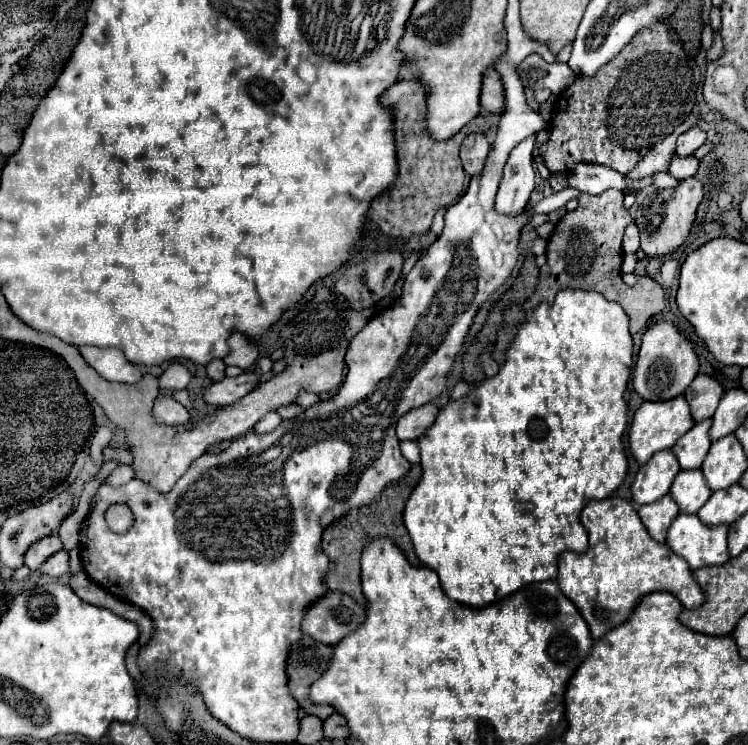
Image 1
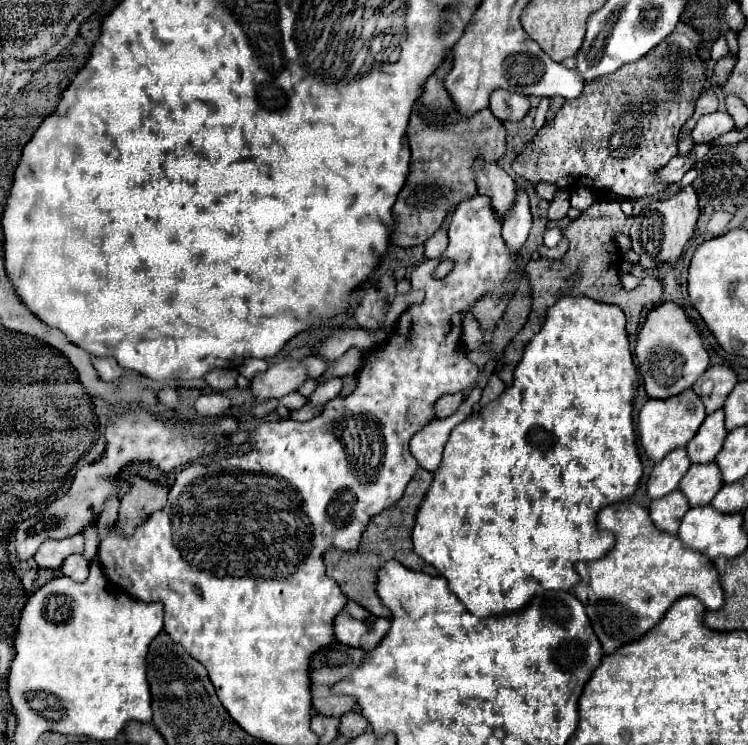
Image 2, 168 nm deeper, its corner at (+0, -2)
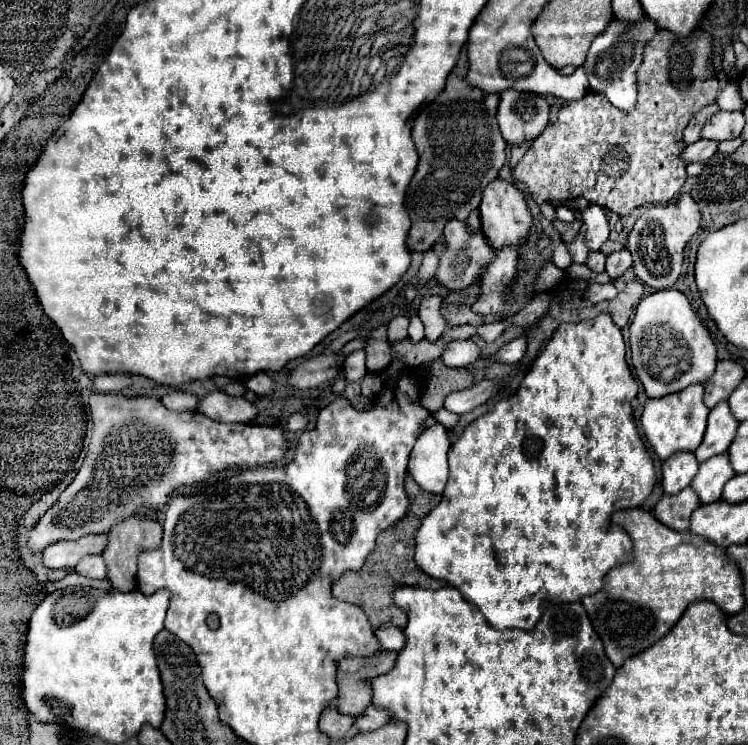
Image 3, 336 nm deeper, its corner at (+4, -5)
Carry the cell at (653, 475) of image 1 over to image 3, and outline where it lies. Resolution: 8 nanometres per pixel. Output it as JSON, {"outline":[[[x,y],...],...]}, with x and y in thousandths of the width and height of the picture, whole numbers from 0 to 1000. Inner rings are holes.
{"outline":[[[904,607],[885,620],[885,658],[888,663],[906,663],[917,655],[933,634],[933,617],[922,607]]]}

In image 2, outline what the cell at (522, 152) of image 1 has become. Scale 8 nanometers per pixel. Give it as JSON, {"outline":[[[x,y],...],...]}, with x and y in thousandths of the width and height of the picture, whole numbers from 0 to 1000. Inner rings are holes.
{"outline":[[[693,254],[690,272],[679,283],[679,289],[671,299],[671,321],[684,340],[693,340],[695,332],[703,326],[709,302],[711,302],[711,289],[709,289],[709,278],[706,278],[706,262],[701,254]]]}

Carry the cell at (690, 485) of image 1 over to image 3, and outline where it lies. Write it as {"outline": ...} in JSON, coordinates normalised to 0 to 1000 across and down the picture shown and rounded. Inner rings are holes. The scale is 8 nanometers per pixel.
{"outline":[[[963,609],[936,623],[933,636],[922,647],[922,655],[933,663],[939,677],[949,677],[963,668],[965,655],[976,642],[979,642],[979,626],[973,620],[973,612]]]}

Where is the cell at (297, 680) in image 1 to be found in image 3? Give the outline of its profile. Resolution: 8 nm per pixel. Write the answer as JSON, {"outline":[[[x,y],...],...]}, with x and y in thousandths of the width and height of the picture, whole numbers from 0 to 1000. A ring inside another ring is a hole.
{"outline":[[[505,875],[495,883],[463,881],[452,889],[452,937],[449,950],[455,958],[484,958],[495,945],[497,929],[492,926],[489,913],[497,907],[516,905],[529,886],[529,875]]]}

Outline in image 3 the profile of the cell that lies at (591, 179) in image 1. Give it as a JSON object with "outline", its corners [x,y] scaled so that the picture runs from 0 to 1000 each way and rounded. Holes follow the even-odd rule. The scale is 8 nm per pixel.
{"outline":[[[933,188],[933,191],[928,191],[925,196],[917,196],[917,201],[912,204],[912,215],[914,215],[917,220],[925,220],[925,217],[944,217],[947,212],[955,209],[957,196],[960,196],[960,191],[952,191],[952,188]]]}

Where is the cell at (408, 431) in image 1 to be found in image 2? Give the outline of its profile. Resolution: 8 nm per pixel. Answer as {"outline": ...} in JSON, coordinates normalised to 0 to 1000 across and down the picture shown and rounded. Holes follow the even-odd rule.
{"outline":[[[604,528],[604,530],[594,530],[594,533],[588,533],[586,541],[583,541],[583,546],[580,546],[580,549],[583,549],[583,560],[591,562],[591,560],[604,557],[607,552],[612,552],[612,546],[618,544],[620,536],[623,536],[620,528]]]}

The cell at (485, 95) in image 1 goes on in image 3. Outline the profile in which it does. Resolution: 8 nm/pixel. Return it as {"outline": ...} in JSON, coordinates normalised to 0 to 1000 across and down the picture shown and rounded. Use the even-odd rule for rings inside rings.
{"outline":[[[674,121],[668,126],[663,161],[671,183],[682,193],[698,193],[706,185],[717,185],[733,166],[735,140],[717,126],[701,126],[690,121]]]}

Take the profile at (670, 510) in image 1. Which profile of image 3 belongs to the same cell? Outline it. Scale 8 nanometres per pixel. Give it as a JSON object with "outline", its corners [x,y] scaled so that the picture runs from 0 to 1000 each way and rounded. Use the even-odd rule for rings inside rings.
{"outline":[[[914,655],[904,666],[885,666],[874,682],[874,693],[893,709],[904,714],[917,714],[922,703],[922,690],[936,679],[928,658]]]}

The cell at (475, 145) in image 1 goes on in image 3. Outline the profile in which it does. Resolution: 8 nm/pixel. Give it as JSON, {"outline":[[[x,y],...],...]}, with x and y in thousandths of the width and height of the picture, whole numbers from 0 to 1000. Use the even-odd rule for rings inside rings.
{"outline":[[[663,239],[647,252],[642,271],[642,298],[644,298],[644,314],[652,319],[658,333],[668,336],[671,330],[682,330],[682,328],[698,330],[703,325],[706,309],[711,303],[711,290],[701,271],[698,258],[684,244]]]}

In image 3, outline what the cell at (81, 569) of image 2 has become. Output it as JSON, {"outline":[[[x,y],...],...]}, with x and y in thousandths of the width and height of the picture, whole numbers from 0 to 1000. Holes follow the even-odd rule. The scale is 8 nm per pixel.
{"outline":[[[118,744],[112,746],[102,762],[99,762],[104,770],[115,773],[115,776],[142,776],[142,760],[139,760],[139,752],[134,744]]]}

